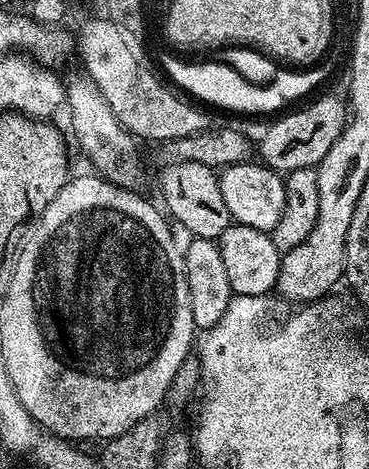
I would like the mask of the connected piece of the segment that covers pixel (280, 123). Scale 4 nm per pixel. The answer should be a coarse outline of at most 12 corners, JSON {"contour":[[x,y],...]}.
{"contour":[[326,95],[279,114],[256,155],[279,173],[317,168],[346,127]]}

